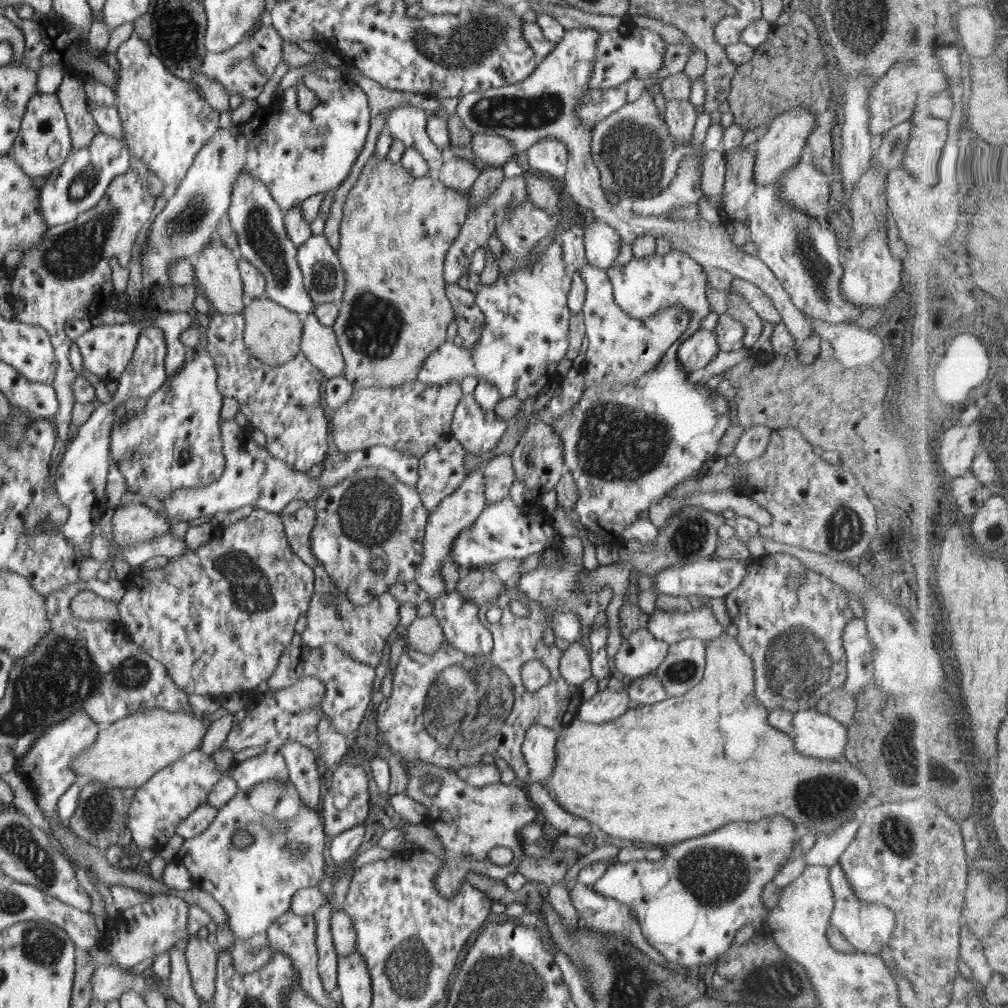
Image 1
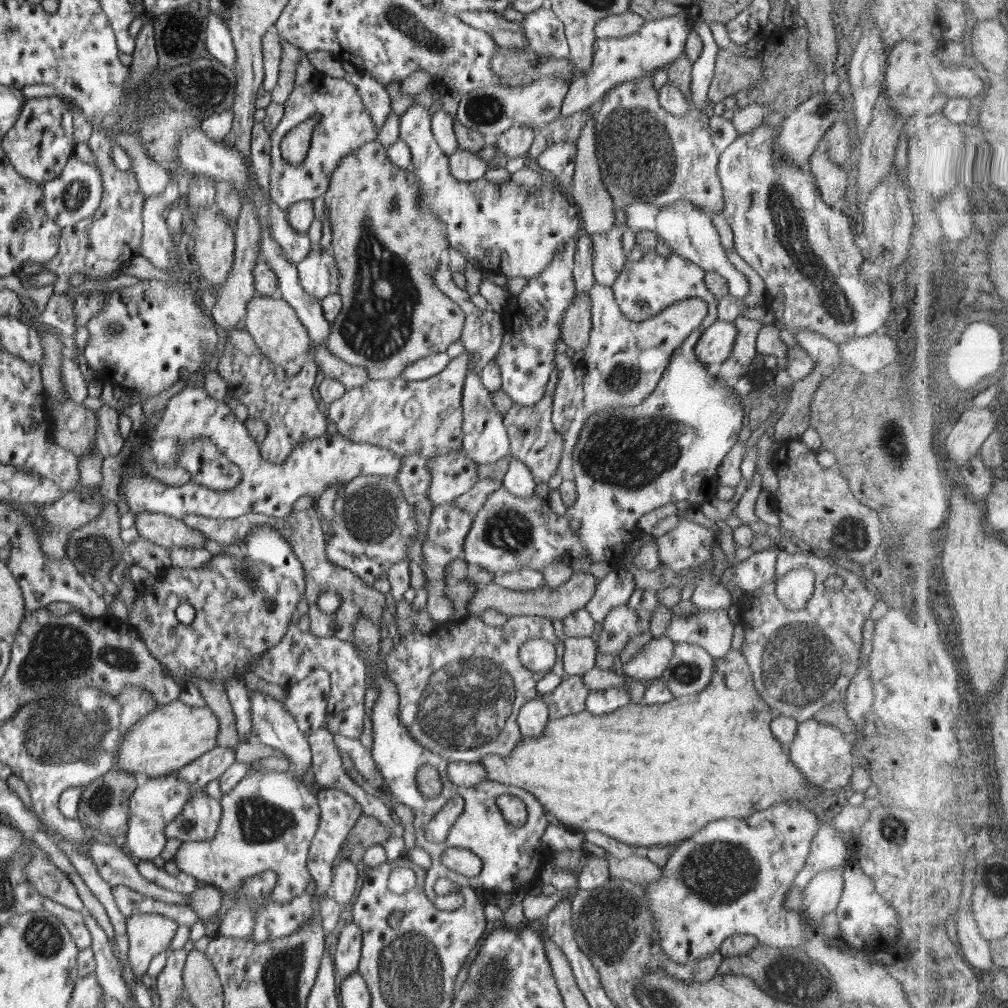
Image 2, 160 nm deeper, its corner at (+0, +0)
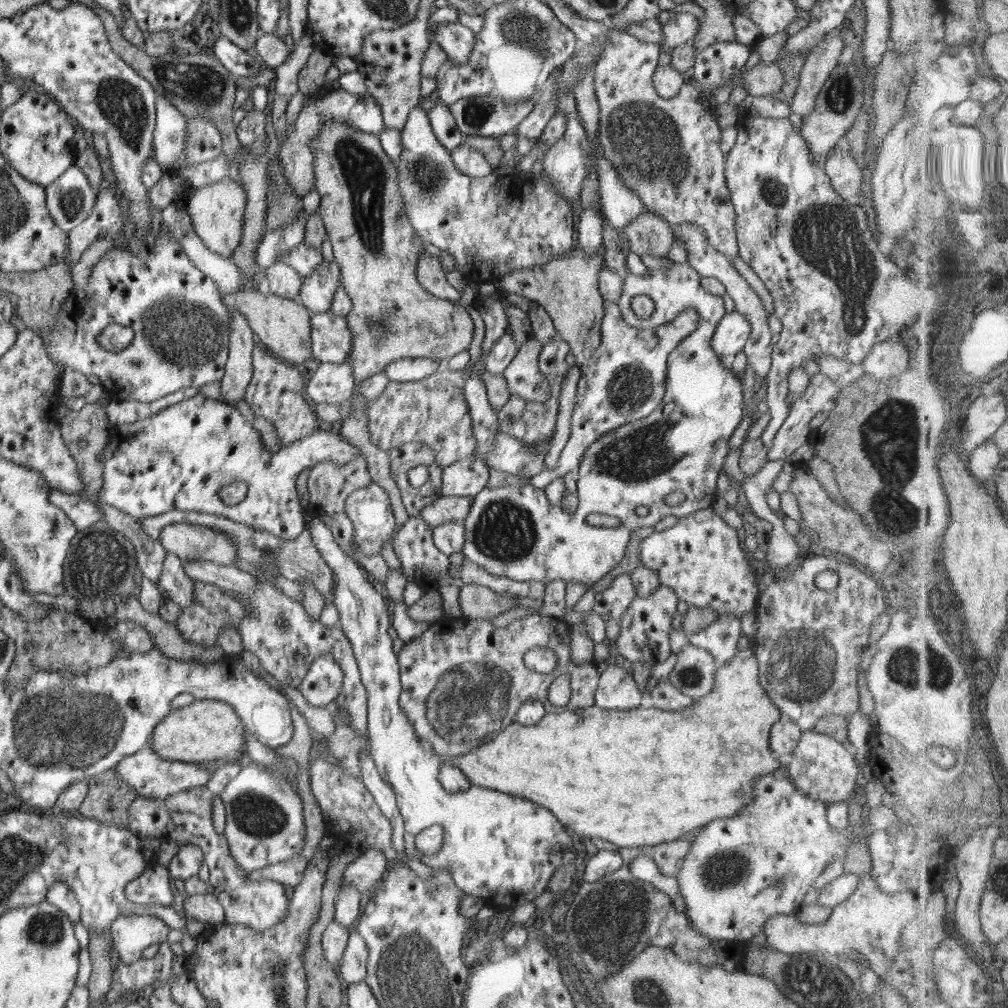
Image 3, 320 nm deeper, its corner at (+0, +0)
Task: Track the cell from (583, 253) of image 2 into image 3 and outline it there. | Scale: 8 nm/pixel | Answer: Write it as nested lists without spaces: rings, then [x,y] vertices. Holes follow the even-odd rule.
[[[594,206],[584,207],[578,220],[578,242],[587,255],[594,254],[603,242],[603,214]]]

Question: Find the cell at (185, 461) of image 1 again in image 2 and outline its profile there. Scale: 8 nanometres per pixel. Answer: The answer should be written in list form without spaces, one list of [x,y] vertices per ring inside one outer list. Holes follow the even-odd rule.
[[[209,438],[185,444],[176,466],[190,472],[190,482],[212,490],[233,490],[241,483],[240,467],[229,461]]]

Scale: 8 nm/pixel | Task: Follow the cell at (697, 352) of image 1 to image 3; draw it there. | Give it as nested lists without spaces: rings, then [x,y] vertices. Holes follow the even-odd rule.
[[[736,310],[730,314],[727,313],[714,331],[711,340],[712,348],[720,356],[738,354],[745,347],[752,329],[746,315]]]

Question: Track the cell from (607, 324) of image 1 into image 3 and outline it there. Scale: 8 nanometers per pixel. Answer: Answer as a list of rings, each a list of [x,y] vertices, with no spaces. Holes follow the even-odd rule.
[[[606,300],[604,306],[600,346],[580,366],[581,377],[571,416],[569,439],[559,454],[556,468],[546,468],[528,480],[528,484],[537,489],[544,489],[556,478],[579,470],[587,448],[607,432],[627,422],[646,418],[660,408],[666,390],[668,355],[682,339],[700,326],[700,315],[693,308],[683,310],[678,317],[656,329],[638,329],[624,322],[617,303]]]

